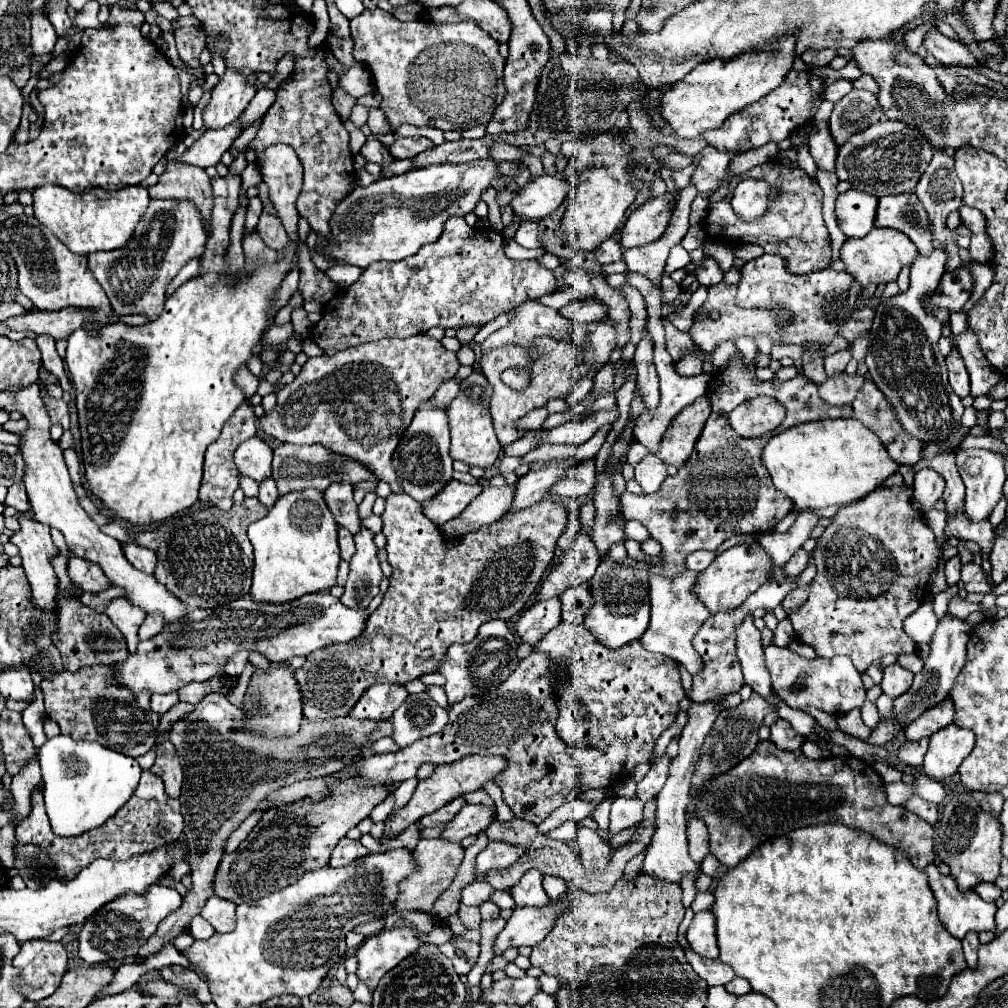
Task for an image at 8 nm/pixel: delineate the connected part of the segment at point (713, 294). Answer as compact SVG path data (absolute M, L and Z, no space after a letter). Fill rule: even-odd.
M721 281L715 286L708 289L708 296L701 310L707 312L707 318L703 320L695 320L693 328L689 330L693 342L703 350L703 352L713 352L717 348L717 344L721 344L723 340L733 340L735 336L751 336L755 338L759 332L767 332L773 338L773 344L781 344L777 332L779 332L779 324L777 320L783 318L781 310L745 310L745 308L737 308L735 306L735 296L737 293L737 285L729 284Z

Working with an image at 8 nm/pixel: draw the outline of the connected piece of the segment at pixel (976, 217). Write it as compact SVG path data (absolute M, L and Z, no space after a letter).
M963 204L963 206L959 208L959 216L961 216L961 222L963 222L973 234L985 232L985 218L983 218L983 212L981 212L981 210L975 210L975 208Z

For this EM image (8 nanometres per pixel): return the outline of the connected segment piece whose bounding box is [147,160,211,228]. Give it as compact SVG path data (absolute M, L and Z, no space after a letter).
M169 160L167 170L159 176L159 182L147 190L151 198L191 200L201 210L207 228L207 218L211 214L211 184L203 168L179 160Z

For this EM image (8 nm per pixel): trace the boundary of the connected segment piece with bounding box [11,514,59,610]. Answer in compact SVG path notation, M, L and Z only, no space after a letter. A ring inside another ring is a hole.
M19 516L19 530L13 534L11 542L15 546L19 546L19 556L23 558L23 568L25 568L25 574L27 574L27 580L31 584L31 598L33 598L33 604L37 608L43 608L43 610L51 610L55 606L55 596L57 596L57 576L53 572L53 566L51 566L51 558L57 556L57 546L53 544L51 540L51 534L49 534L49 526L37 522L35 518L29 518L29 516Z

